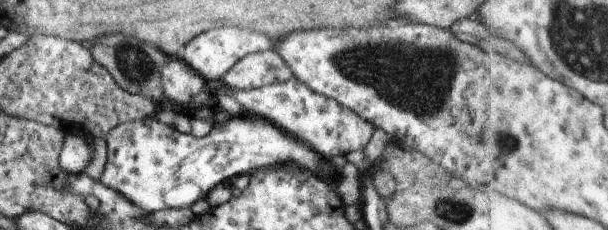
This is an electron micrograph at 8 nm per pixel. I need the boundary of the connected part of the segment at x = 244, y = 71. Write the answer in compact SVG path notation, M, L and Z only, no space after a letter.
M259 51L243 57L223 77L226 88L253 90L294 78L291 67L275 51Z

